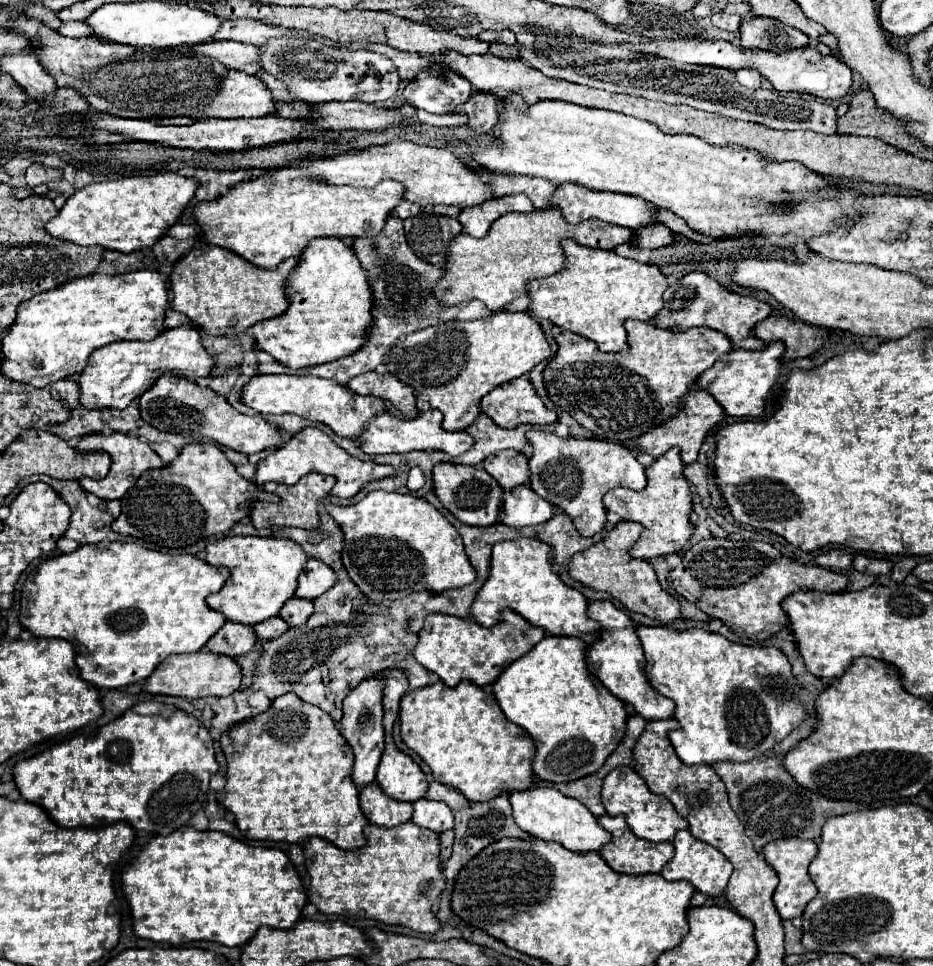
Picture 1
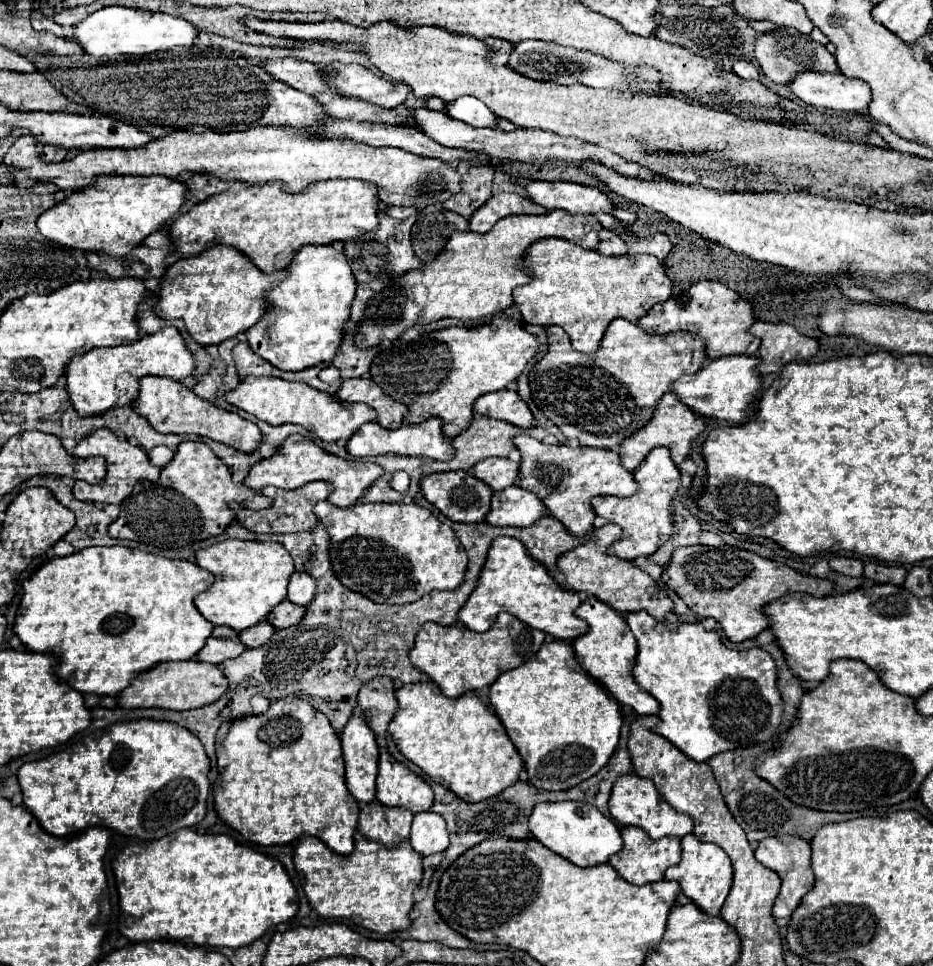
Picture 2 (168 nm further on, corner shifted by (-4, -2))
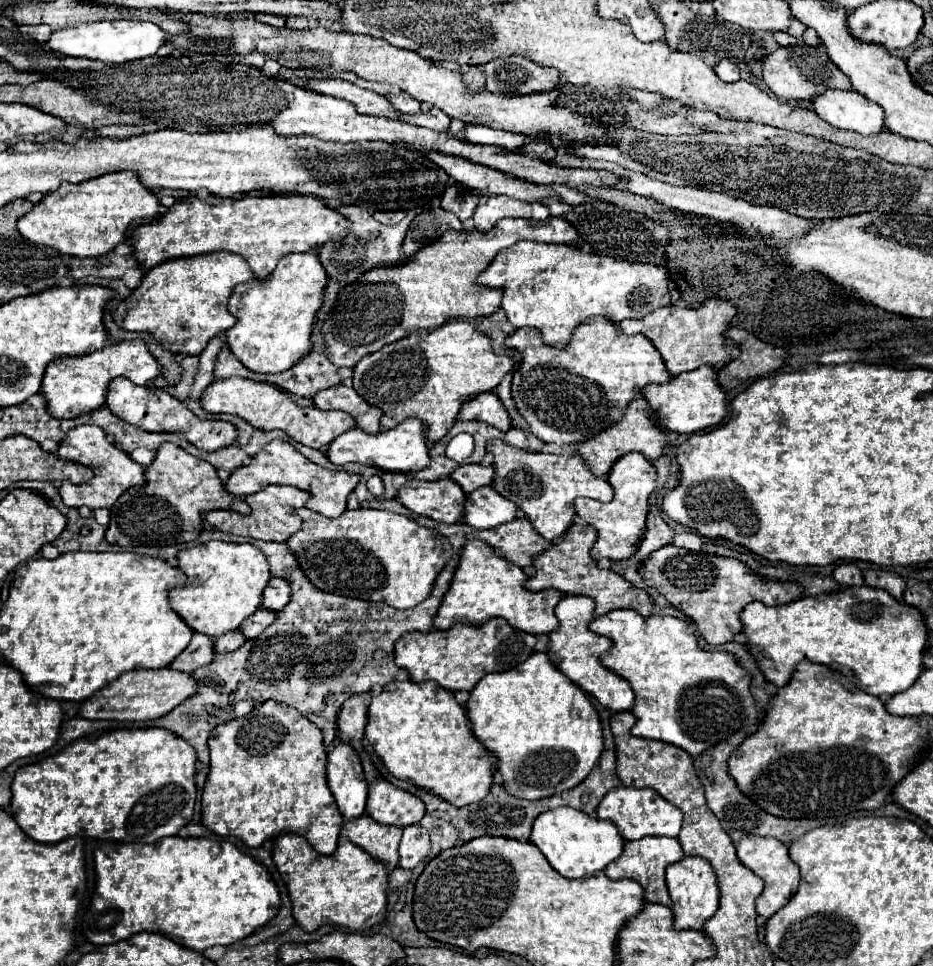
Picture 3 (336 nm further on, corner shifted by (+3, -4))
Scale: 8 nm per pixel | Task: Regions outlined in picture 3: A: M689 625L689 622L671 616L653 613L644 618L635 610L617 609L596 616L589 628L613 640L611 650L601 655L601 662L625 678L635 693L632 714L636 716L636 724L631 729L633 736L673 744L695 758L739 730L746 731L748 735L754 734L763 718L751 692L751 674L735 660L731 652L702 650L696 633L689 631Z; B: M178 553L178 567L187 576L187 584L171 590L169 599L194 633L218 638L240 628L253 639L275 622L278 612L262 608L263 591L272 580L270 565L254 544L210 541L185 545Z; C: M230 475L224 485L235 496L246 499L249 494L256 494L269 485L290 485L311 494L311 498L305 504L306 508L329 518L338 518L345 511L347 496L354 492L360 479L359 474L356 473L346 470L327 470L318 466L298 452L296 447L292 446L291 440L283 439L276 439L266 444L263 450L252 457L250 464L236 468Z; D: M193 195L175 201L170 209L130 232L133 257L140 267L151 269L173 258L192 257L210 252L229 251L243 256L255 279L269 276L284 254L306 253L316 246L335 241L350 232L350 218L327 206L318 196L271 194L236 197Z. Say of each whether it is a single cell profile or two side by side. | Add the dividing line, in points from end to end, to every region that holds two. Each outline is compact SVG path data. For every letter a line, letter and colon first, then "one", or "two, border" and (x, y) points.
A: one
B: two, border (261, 607), (249, 615), (241, 623), (241, 627)
C: one
D: one

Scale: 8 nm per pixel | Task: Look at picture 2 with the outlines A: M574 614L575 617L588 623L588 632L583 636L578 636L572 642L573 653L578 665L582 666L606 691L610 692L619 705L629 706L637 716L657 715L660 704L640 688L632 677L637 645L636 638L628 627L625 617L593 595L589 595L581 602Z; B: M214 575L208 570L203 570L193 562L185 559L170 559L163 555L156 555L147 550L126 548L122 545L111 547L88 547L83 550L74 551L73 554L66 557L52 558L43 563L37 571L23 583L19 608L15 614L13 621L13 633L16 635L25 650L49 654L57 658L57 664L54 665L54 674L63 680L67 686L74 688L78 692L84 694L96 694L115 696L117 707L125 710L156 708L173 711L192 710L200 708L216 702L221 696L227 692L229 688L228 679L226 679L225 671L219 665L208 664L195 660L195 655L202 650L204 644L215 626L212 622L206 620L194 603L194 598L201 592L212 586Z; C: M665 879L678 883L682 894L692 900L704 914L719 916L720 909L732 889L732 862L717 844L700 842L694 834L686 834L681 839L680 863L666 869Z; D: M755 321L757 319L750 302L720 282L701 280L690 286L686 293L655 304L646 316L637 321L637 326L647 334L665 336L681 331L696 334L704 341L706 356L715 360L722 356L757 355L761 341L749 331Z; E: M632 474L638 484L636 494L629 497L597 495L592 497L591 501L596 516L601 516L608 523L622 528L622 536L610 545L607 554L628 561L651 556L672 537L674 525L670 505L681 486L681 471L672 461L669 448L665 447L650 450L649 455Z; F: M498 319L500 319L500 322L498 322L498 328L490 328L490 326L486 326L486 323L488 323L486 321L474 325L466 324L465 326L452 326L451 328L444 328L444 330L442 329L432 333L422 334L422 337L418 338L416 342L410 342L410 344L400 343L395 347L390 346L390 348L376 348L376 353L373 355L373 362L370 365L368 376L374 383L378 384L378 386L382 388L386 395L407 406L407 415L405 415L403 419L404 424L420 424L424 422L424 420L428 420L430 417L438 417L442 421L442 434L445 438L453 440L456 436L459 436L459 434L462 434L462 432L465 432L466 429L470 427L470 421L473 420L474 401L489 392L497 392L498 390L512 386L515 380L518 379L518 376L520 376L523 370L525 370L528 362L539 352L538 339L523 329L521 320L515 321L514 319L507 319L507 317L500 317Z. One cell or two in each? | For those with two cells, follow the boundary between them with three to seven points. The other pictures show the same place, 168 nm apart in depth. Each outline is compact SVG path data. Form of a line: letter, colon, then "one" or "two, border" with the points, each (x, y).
A: one
B: two, border (194, 659), (156, 663), (139, 673), (115, 696)
C: one
D: one
E: one
F: one

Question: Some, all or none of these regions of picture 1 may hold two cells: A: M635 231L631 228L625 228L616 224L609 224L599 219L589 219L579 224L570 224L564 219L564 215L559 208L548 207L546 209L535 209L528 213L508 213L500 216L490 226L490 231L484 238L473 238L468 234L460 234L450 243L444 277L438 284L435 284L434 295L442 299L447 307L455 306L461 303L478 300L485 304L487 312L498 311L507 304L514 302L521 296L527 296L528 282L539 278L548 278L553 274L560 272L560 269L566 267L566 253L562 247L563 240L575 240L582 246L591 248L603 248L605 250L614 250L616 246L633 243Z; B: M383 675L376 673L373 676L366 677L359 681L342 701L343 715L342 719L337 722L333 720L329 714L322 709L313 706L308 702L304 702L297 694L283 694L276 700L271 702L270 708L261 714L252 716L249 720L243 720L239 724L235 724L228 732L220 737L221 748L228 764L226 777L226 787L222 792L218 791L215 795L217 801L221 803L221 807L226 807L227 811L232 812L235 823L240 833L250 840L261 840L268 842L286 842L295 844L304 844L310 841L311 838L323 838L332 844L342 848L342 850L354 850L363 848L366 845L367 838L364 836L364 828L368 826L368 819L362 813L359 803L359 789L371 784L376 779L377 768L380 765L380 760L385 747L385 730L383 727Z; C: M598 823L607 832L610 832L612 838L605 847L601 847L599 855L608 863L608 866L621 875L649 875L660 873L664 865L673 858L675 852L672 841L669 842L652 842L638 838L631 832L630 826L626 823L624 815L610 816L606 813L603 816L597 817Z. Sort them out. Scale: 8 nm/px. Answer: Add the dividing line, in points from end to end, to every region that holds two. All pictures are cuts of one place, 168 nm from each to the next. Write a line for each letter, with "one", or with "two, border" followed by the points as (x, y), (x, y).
A: one
B: two, border (338, 724), (341, 735), (353, 752), (351, 779), (358, 789)
C: one

